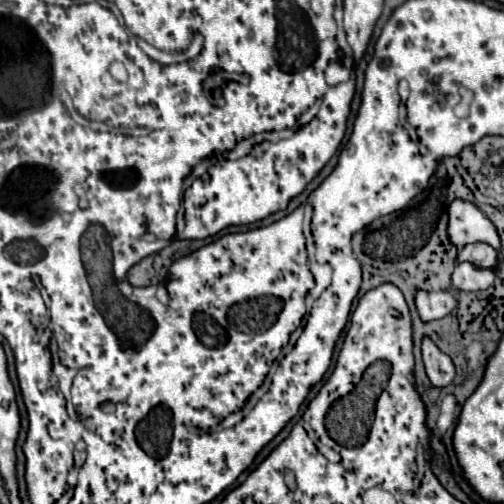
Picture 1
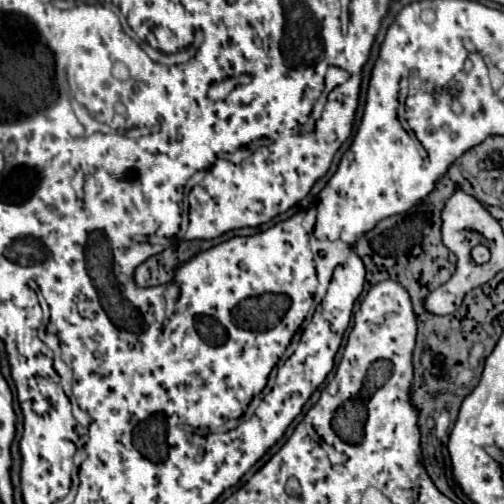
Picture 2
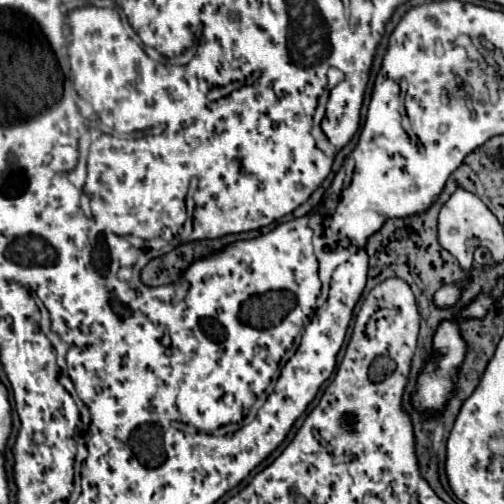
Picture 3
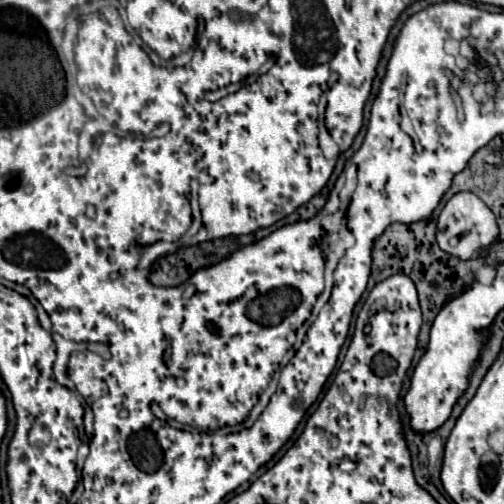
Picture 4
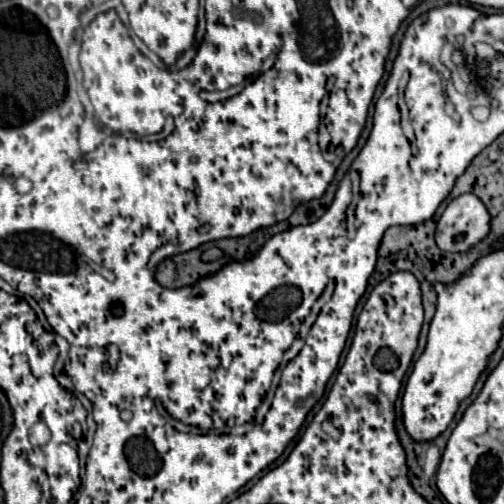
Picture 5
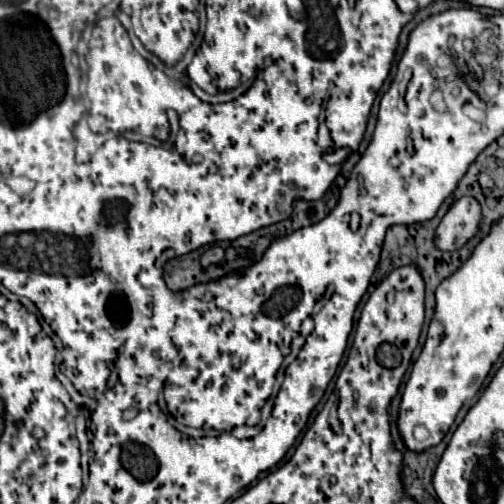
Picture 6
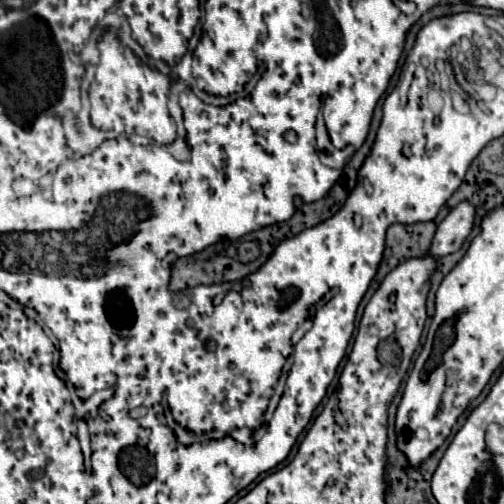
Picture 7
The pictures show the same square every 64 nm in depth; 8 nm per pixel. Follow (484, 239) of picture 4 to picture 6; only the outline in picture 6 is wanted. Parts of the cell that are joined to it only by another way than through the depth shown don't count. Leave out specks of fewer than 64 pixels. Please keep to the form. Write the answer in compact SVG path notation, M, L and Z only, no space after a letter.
M476 198L456 200L436 228L434 244L438 250L460 250L476 232L482 212Z

